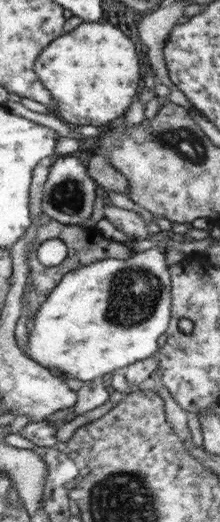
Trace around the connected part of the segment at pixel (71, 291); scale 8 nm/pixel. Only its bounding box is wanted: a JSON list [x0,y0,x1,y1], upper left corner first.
[26,248,169,382]

